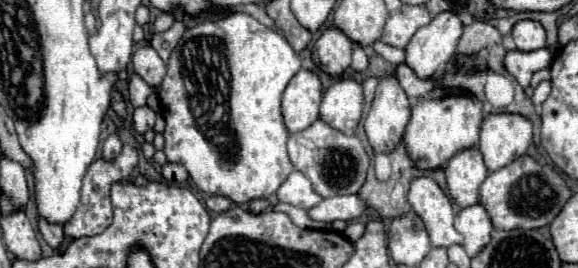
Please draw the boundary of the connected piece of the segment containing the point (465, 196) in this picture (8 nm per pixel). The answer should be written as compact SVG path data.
M476 146L460 150L444 168L448 192L456 200L460 208L472 206L478 202L478 190L488 170L484 166L484 158Z

